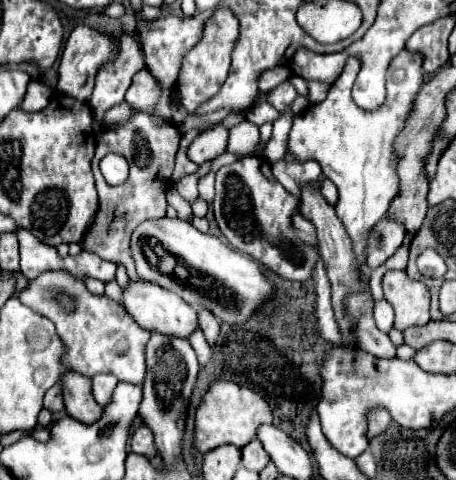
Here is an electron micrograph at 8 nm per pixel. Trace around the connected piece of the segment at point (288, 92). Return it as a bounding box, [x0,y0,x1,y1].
[269,83,299,111]

